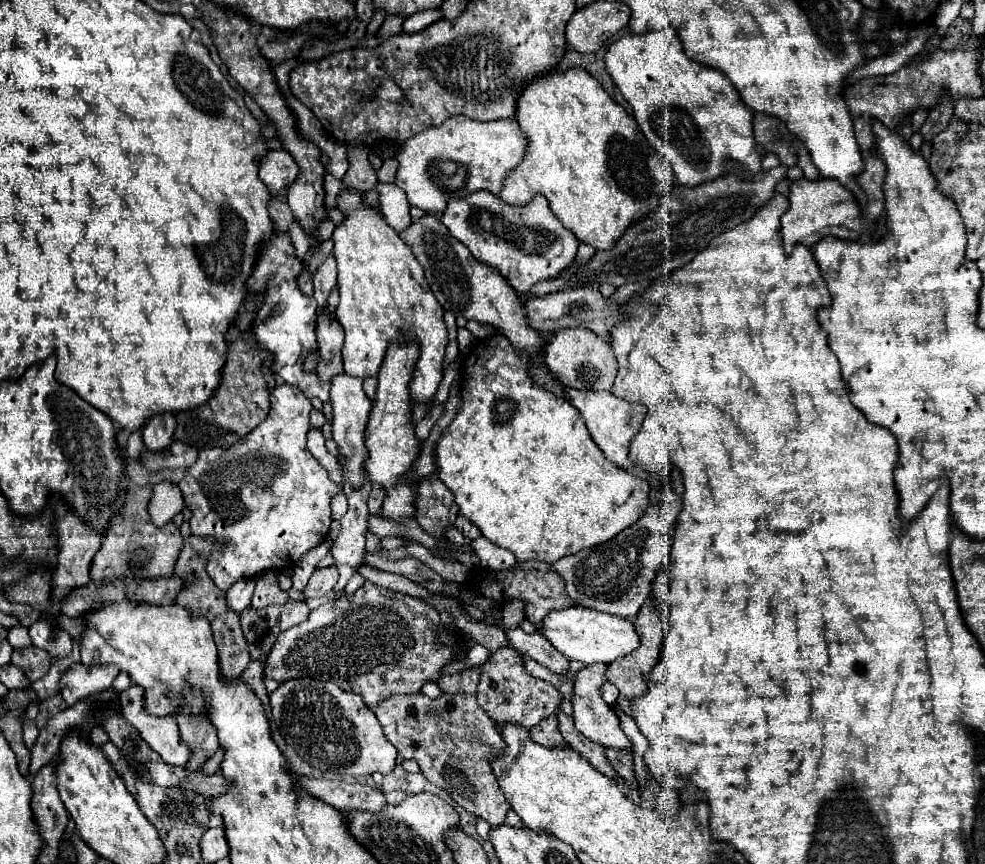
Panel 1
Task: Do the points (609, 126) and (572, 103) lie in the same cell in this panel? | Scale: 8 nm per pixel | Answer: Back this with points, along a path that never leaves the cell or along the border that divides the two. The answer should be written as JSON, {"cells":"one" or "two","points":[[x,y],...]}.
{"cells":"one","points":[[585,127],[576,109]]}

